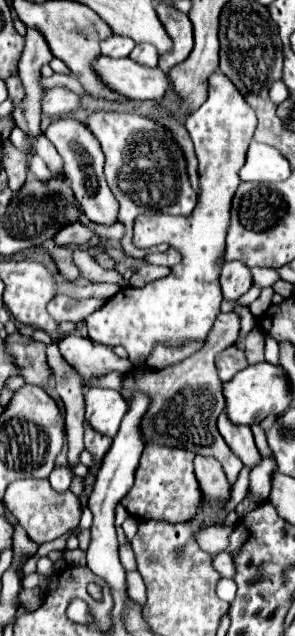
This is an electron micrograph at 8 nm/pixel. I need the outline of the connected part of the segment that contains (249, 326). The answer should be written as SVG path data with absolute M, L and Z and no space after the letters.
M237 306L235 312L241 316L241 334L239 334L239 338L245 340L247 334L255 328L255 318L253 318L253 314L249 312L249 308L245 308L245 306Z

